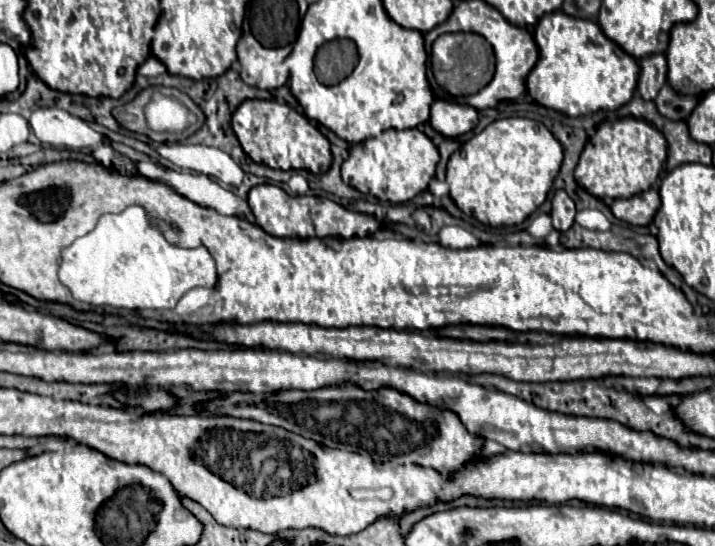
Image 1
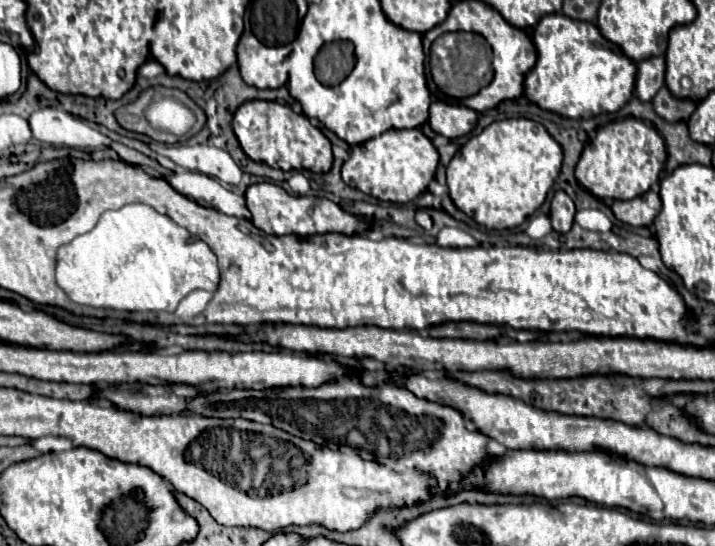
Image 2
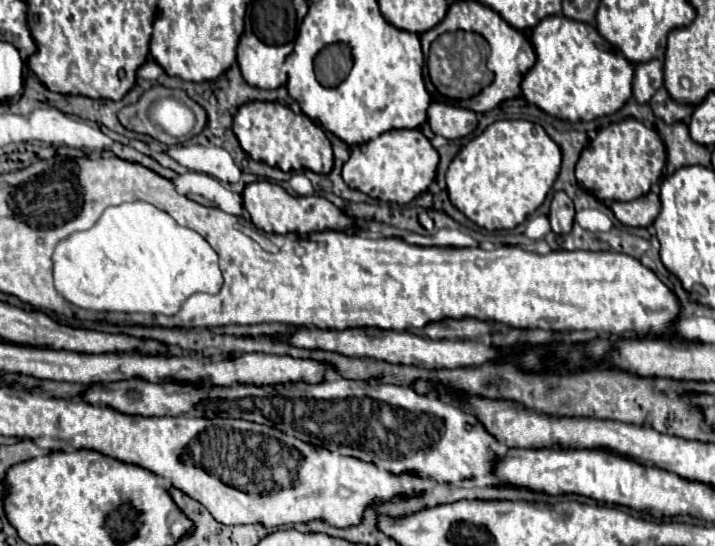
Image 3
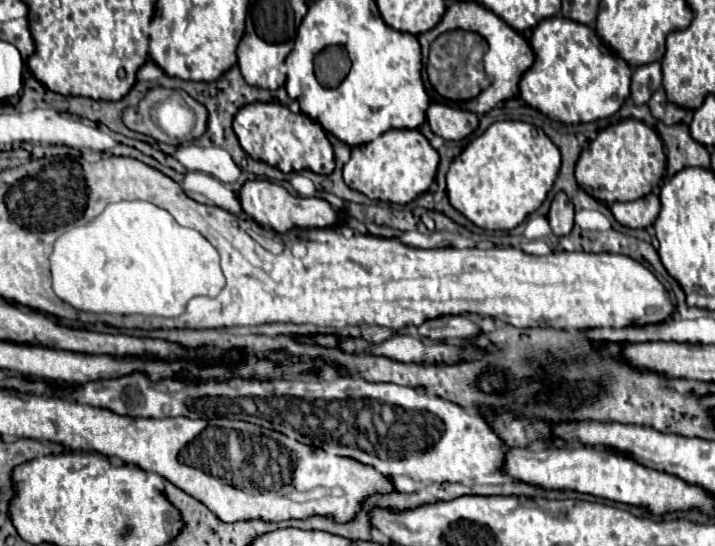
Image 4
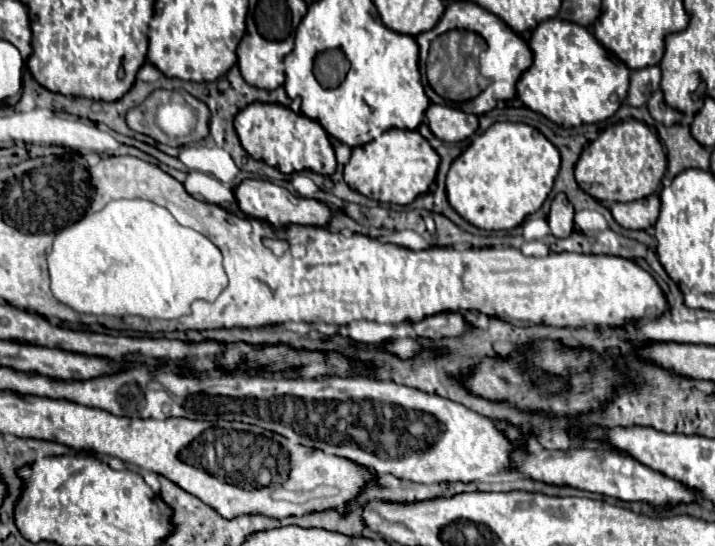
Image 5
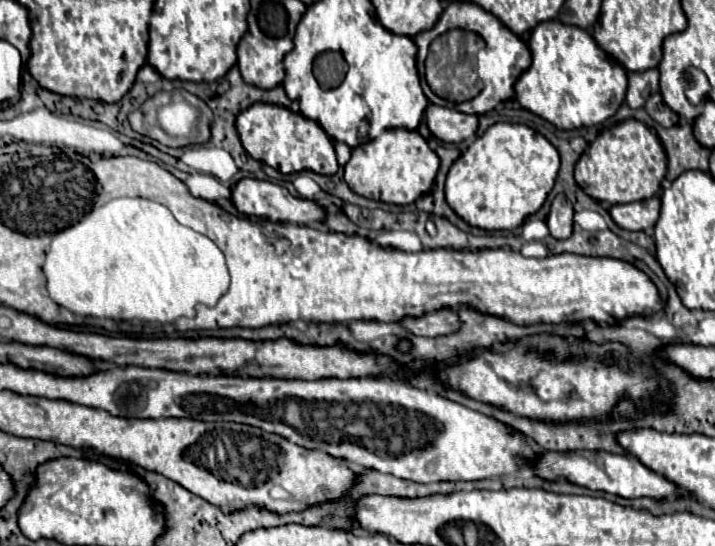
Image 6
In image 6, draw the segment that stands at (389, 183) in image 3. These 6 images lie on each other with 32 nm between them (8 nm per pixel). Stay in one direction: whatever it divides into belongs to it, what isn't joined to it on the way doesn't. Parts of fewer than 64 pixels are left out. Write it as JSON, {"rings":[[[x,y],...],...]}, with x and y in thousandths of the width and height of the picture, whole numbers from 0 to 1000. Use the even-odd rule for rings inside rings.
{"rings":[[[548,234],[526,256],[498,267],[492,289],[481,304],[484,337],[503,359],[531,366],[540,374],[576,374],[590,355],[599,355],[615,304],[613,282],[582,238]]]}

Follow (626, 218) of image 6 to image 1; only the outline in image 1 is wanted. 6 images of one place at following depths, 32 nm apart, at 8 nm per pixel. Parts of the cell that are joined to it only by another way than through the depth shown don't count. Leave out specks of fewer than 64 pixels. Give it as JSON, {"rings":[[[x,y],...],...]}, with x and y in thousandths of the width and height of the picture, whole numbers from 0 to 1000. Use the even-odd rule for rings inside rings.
{"rings":[[[915,344],[895,352],[884,363],[864,363],[856,374],[856,392],[878,410],[887,414],[906,414],[923,381],[923,359]]]}

